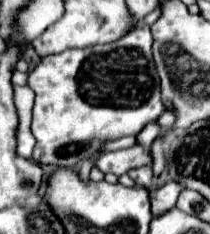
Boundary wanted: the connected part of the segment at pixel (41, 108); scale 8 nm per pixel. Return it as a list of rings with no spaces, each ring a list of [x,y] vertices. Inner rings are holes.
[[[138,26],[110,44],[44,56],[28,74],[28,86],[36,94],[32,116],[36,148],[32,160],[72,168],[96,156],[108,140],[136,136],[148,122],[156,122],[166,108],[160,98],[160,78],[150,46],[148,26]]]

